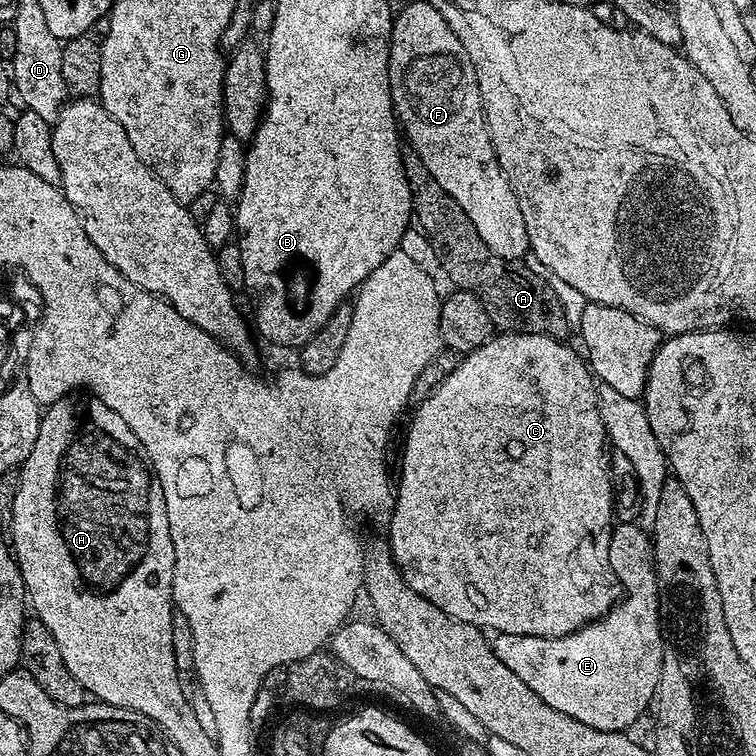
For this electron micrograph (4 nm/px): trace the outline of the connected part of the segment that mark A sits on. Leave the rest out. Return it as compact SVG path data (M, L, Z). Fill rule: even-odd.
M409 151L405 155L404 177L410 186L415 223L434 246L443 275L448 275L459 291L474 294L474 298L486 306L486 314L490 314L493 325L501 333L546 334L556 340L564 340L566 334L569 335L562 296L547 284L544 276L534 274L523 263L498 258L498 254L478 238L478 230L474 230L474 222L466 218L466 210L434 182L417 152Z

